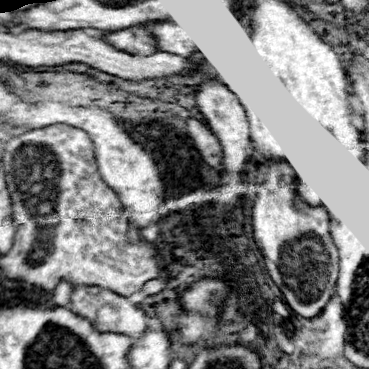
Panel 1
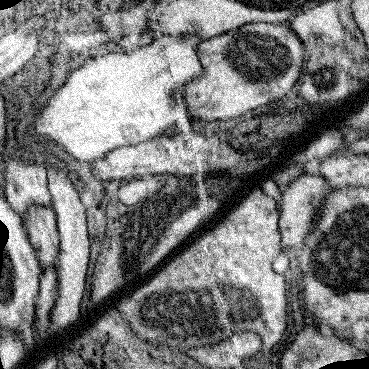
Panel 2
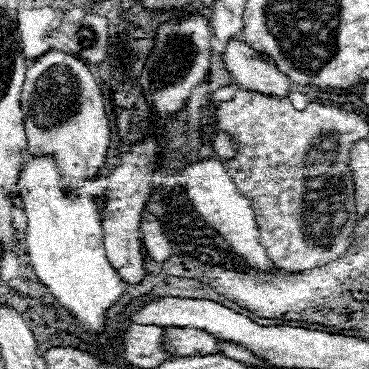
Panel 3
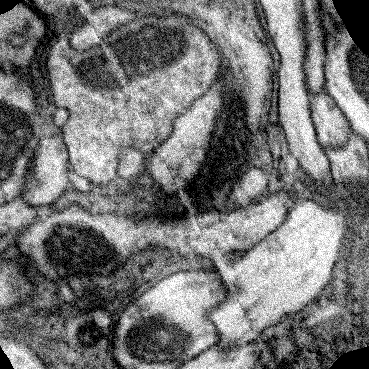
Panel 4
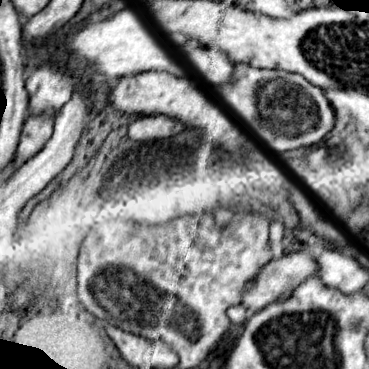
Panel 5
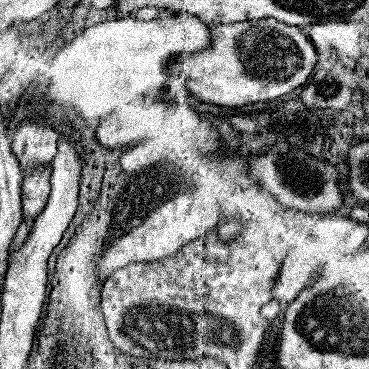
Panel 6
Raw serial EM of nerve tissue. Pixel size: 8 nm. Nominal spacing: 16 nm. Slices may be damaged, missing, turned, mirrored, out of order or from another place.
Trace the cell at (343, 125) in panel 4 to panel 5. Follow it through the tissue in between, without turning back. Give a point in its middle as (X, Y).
(37, 132)

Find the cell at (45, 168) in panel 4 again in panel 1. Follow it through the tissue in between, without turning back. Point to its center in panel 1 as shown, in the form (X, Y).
(105, 309)

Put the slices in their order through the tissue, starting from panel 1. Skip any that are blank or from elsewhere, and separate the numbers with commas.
1, 5, 6, 3, 2, 4

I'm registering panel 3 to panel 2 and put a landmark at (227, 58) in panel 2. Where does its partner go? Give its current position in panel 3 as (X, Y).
(48, 126)

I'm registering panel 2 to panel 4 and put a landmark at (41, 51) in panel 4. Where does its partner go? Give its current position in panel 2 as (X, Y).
(290, 338)

